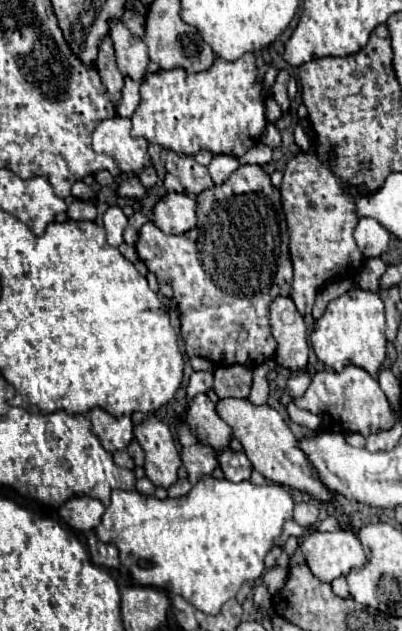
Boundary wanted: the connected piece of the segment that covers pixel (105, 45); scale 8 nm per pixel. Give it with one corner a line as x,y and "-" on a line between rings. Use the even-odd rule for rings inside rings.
105,35
99,43
99,59
97,59
97,71
99,77
103,81
103,85
107,87
111,101
117,103
121,97
121,89
123,89
123,75
117,69
117,61
115,61
115,51
113,51
113,41
109,35

